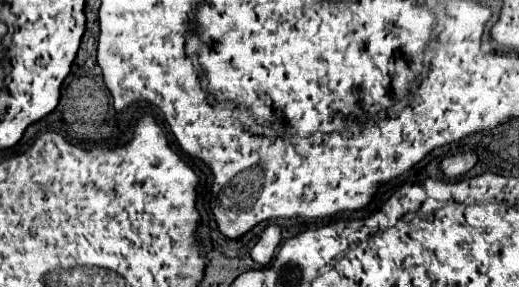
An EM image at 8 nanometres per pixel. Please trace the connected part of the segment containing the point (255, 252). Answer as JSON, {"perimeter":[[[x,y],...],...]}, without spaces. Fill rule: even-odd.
{"perimeter":[[[267,226],[259,238],[259,242],[255,244],[255,248],[251,250],[251,258],[259,264],[259,266],[267,266],[275,254],[275,248],[281,242],[281,228],[279,226]]]}

